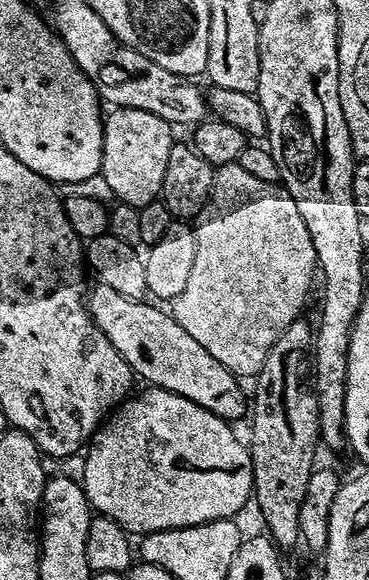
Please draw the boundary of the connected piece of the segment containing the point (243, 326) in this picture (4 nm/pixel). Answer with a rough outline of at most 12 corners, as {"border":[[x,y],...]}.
{"border":[[286,191],[195,228],[175,320],[254,377],[316,279]]}

